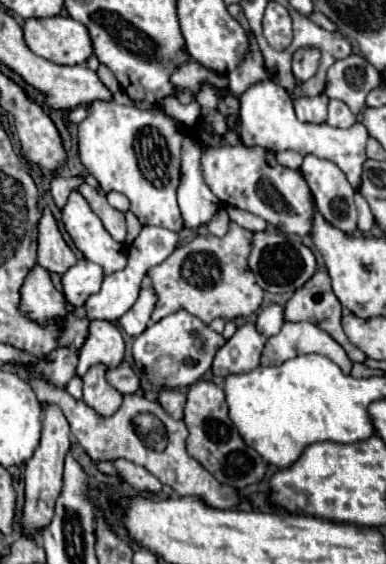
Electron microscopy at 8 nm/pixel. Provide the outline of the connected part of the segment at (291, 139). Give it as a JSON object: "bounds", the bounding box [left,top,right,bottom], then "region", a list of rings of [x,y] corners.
{"bounds":[240,79,368,189],"region":[[[270,79],[252,85],[252,89],[240,95],[240,121],[242,121],[242,131],[240,131],[242,143],[258,145],[270,151],[292,149],[302,155],[316,155],[320,159],[328,159],[346,173],[354,189],[360,189],[362,167],[366,161],[366,139],[368,139],[368,131],[362,123],[356,123],[348,129],[334,129],[328,123],[322,125],[302,123],[296,119],[292,99],[286,93],[286,89]]]}

